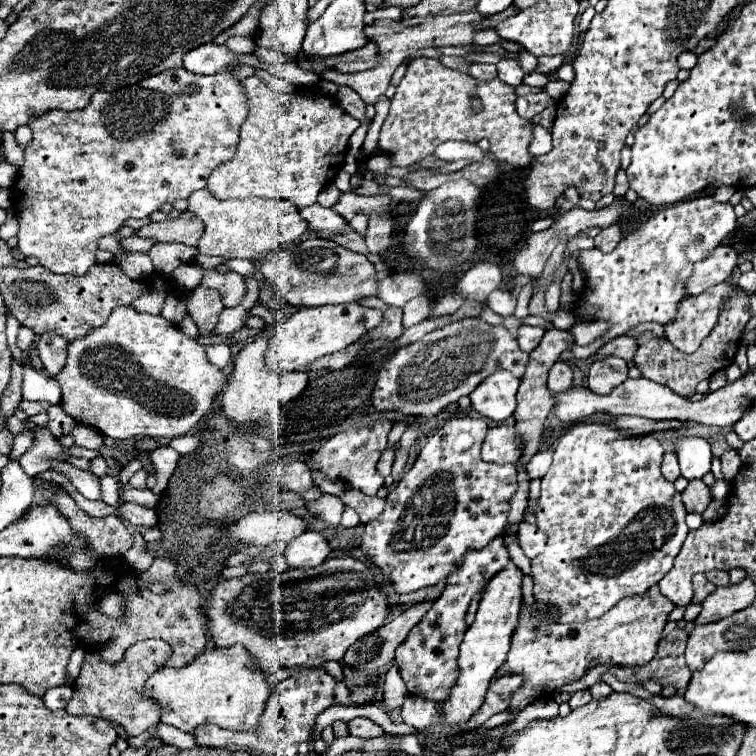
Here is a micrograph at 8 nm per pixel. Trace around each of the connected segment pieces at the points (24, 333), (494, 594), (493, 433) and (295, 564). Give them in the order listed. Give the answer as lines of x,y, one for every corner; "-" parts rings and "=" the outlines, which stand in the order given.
20,326
20,330
18,330
18,340
16,340
16,346
18,346
20,350
28,350
28,348
32,346
34,338
36,338
36,334
32,334
32,330
30,330
30,328
26,328
26,326
=
508,562
484,588
478,614
474,624
468,628
464,642
460,646
460,680
456,682
456,688
452,688
452,696
446,708
436,708
436,704
428,704
428,700
420,700
414,696
408,696
402,704
402,718
406,724
418,728
422,734
428,734
430,738
436,738
436,748
446,746
448,734
452,738
458,734
458,730
470,720
470,716
482,706
490,678
494,672
502,666
506,660
506,654
510,650
510,640
516,630
516,622
520,616
520,602
522,600
522,572
514,562
=
494,426
488,430
488,436
482,444
482,460
492,464
516,462
524,450
524,442
516,428
=
306,530
294,538
286,548
286,560
290,568
312,568
322,564
330,554
330,546
320,532

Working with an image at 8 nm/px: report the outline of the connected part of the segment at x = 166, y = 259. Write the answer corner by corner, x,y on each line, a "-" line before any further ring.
158,242
150,250
150,258
152,258
154,268
164,272
164,274
170,274
178,266
192,262
196,254
198,254
196,248
184,246
184,244
176,244
176,242
166,242
166,244

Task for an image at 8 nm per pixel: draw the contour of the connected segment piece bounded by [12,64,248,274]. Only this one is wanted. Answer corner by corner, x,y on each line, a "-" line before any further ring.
232,64
224,68
222,72
210,74
210,76
200,76
194,72
188,72
184,68
178,70
168,70
156,76
150,76
146,80
140,80
134,86
126,86
114,92
96,92
90,100
90,104
82,110
50,110
40,116
34,116
28,126
32,128
32,140
26,146
26,162
18,172
18,178
12,186
12,206
16,208
20,228
18,228
18,250
24,256
36,256
42,266
56,274
86,274
88,268
96,262
96,242
100,236
106,236
108,232
116,232
128,218
148,218
152,212
160,210
164,202
174,202
178,198
188,198
192,192
202,190
206,186
206,180
210,172
220,166
224,160
230,160
236,154
236,144
238,144
238,128
244,122
248,114
246,106
246,96
242,90
240,80
236,78
236,66

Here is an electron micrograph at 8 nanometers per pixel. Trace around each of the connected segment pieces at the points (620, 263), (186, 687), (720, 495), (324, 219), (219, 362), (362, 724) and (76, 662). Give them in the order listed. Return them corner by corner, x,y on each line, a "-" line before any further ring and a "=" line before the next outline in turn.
712,196
684,200
656,212
638,230
622,238
614,252
604,254
596,248
580,252
578,264
586,278
586,288
574,310
600,308
596,318
612,324
610,332
604,334
606,342
642,322
666,324
678,312
692,264
710,256
734,228
736,214
732,204
716,202
=
232,646
232,648
212,648
200,654
194,662
182,666
182,668
158,668
156,674
152,674
146,684
144,684
144,696
158,702
162,708
160,722
170,724
182,732
194,734
194,728
200,724
216,724
220,728
228,730
252,730
258,724
258,718
262,716
268,696
270,696
270,686
266,684
266,676
262,672
250,670
250,656
242,646
=
716,480
714,486
710,488
710,492
712,492
712,500
724,500
730,492
730,486
726,480
=
320,204
298,208
298,212
316,234
320,234
320,232
340,232
346,226
346,220
340,214
336,214
332,208
324,208
=
214,344
214,346
206,346
206,356
208,362
216,368
226,368
230,364
230,348
226,344
=
354,718
348,722
348,732
352,736
358,736
362,740
368,740
368,738
376,738
376,736
382,736
384,730
374,724
372,720
366,720
366,718
=
76,648
76,650
74,650
74,652
70,656
67,671
74,681
79,675
80,668
84,660
84,654
84,648

